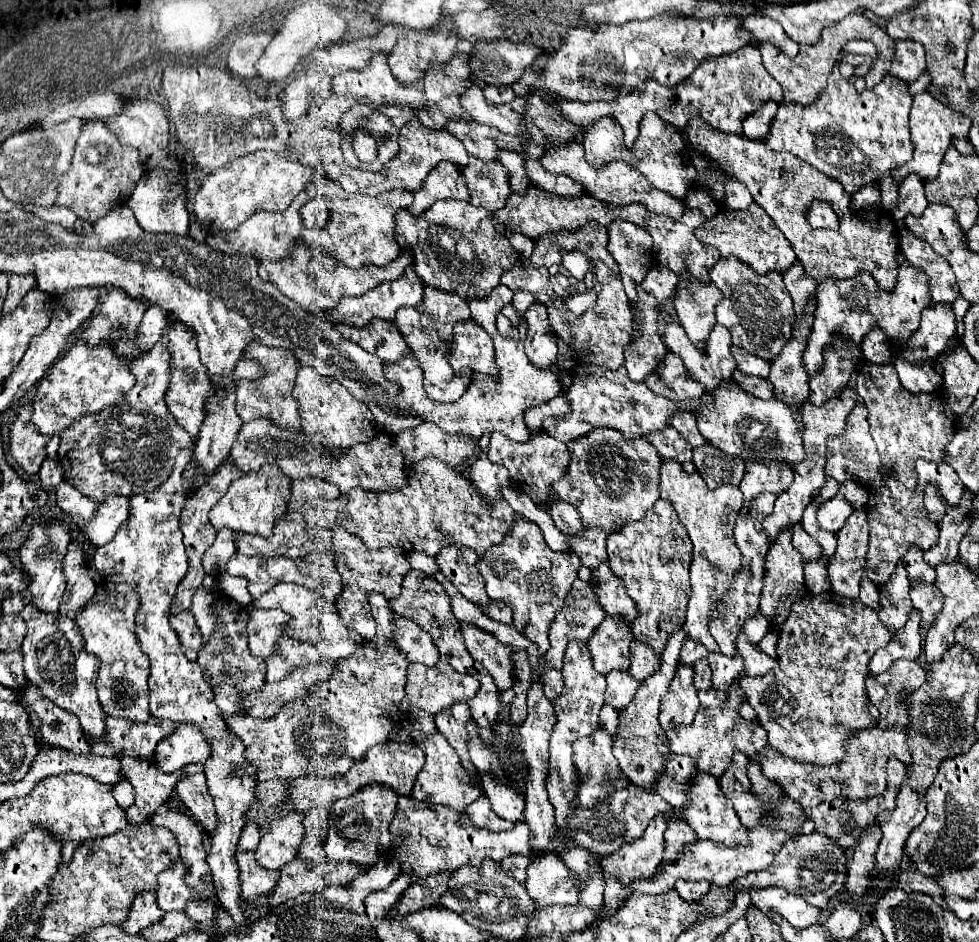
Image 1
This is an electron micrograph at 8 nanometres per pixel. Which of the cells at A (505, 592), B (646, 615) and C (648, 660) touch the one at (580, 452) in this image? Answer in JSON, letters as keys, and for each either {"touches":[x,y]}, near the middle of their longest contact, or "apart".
{"A":{"touches":[577,556]},"B":{"touches":[626,525]},"C":"apart"}

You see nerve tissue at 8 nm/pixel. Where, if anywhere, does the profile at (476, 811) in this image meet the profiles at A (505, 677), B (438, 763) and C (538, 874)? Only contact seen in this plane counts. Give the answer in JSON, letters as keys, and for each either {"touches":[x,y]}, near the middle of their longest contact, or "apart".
{"A":"apart","B":{"touches":[471,802]},"C":"apart"}

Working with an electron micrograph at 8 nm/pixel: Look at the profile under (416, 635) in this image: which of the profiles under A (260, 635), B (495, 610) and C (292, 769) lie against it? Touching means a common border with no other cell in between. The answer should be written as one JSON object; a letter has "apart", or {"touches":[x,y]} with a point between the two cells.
{"A":"apart","B":"apart","C":{"touches":[392,641]}}

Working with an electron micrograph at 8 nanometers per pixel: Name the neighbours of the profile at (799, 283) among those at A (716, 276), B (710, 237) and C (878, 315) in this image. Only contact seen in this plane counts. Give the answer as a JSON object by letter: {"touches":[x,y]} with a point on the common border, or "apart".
{"A":{"touches":[790,296]},"B":{"touches":[791,267]},"C":{"touches":[815,292]}}

